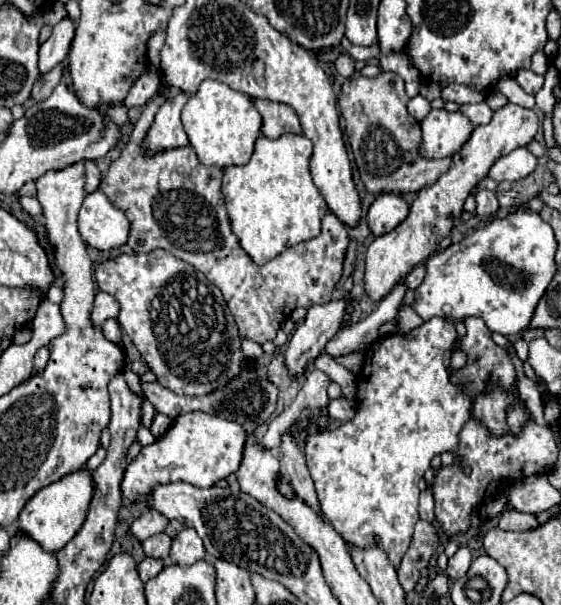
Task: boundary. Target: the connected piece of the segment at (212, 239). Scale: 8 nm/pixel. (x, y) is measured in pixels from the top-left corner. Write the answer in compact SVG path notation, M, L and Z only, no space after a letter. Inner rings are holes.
M161 79L159 87L161 91L143 107L127 147L109 167L99 189L129 219L129 247L135 253L165 249L191 263L221 289L235 317L241 339L253 339L259 345L273 341L277 329L297 305L309 309L331 301L333 287L343 273L343 253L349 245L347 229L331 211L327 211L317 237L289 247L265 265L253 263L249 255L241 251L241 245L231 231L221 193L223 173L219 167L201 165L191 145L161 151L153 157L141 157L141 141L155 113L171 93L165 79Z

